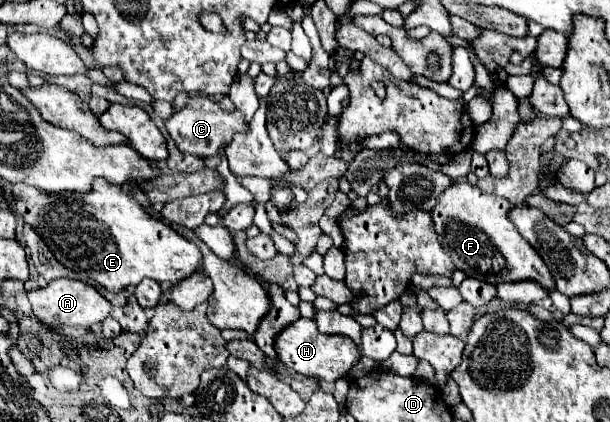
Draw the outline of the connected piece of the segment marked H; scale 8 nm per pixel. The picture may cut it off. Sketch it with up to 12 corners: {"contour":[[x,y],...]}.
{"contour":[[298,318],[274,340],[278,362],[336,382],[360,360],[346,336]]}

